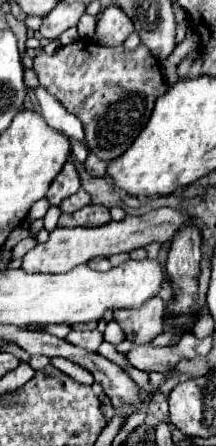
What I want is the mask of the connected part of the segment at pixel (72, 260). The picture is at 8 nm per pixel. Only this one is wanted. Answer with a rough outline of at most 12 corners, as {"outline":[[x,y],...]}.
{"outline":[[176,209],[94,229],[56,229],[26,253],[30,273],[170,243],[194,217]]}

